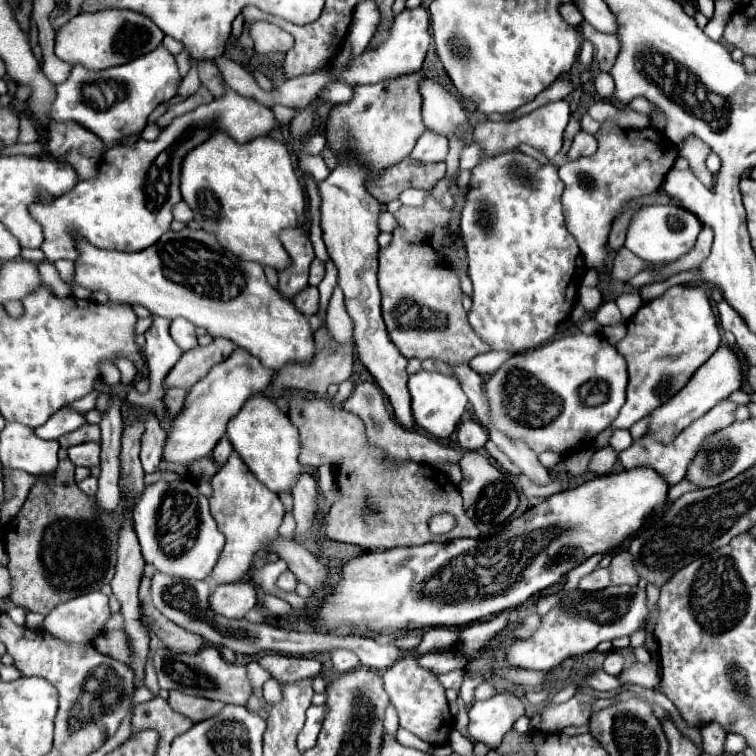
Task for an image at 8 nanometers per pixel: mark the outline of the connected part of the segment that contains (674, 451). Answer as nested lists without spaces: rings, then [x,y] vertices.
[[[722,400],[718,406],[714,406],[714,410],[710,410],[710,414],[704,414],[702,418],[694,420],[686,430],[682,430],[674,442],[670,444],[660,444],[660,442],[654,442],[650,440],[648,436],[642,436],[640,440],[636,440],[630,448],[626,448],[624,452],[618,454],[618,460],[622,464],[624,470],[632,470],[632,468],[652,468],[656,470],[664,480],[666,484],[678,484],[684,474],[686,474],[686,466],[690,464],[690,460],[694,458],[694,454],[698,452],[704,436],[712,434],[714,430],[720,430],[720,428],[726,428],[728,424],[734,422],[734,410],[736,410],[736,404],[728,402],[728,400]]]

